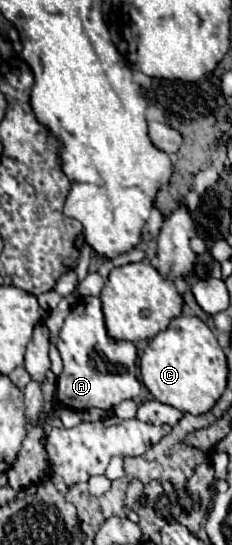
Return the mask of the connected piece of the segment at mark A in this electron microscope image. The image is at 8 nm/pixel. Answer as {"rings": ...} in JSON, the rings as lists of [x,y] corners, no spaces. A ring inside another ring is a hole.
{"rings":[[[82,297],[64,321],[60,339],[56,343],[64,361],[64,371],[58,379],[58,401],[70,409],[86,411],[90,407],[114,409],[124,399],[136,399],[142,393],[142,385],[136,379],[136,347],[130,341],[116,341],[106,335],[104,315],[98,297]],[[92,353],[104,355],[104,367],[92,367]]]}

